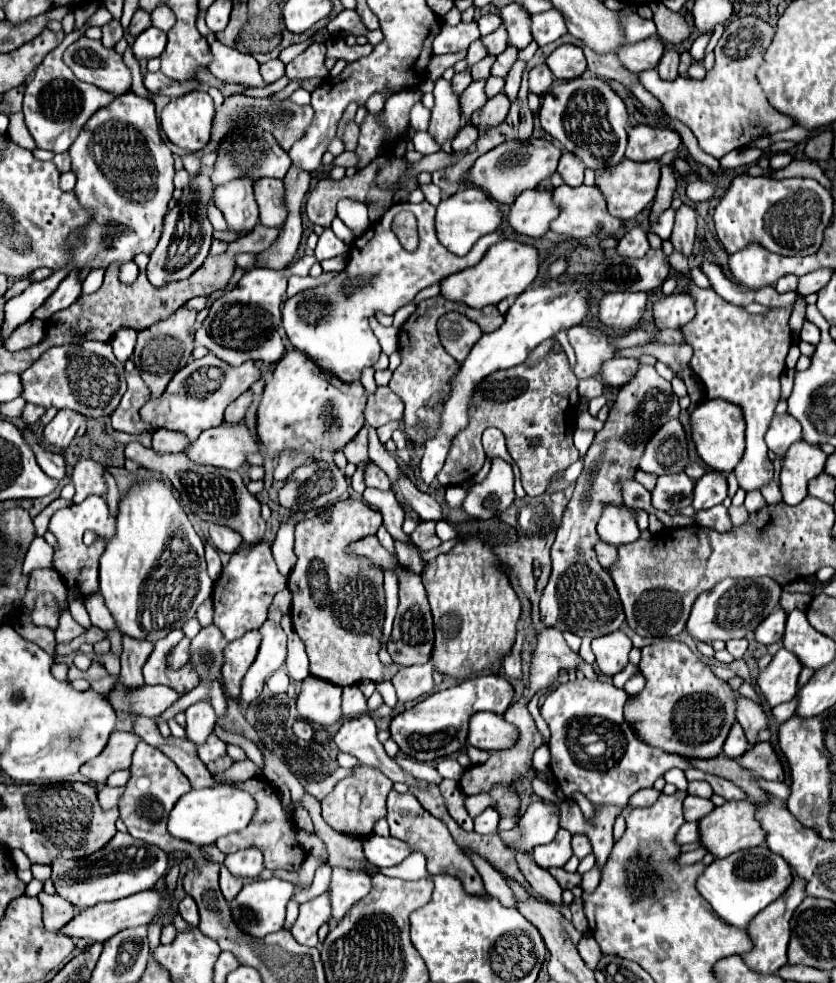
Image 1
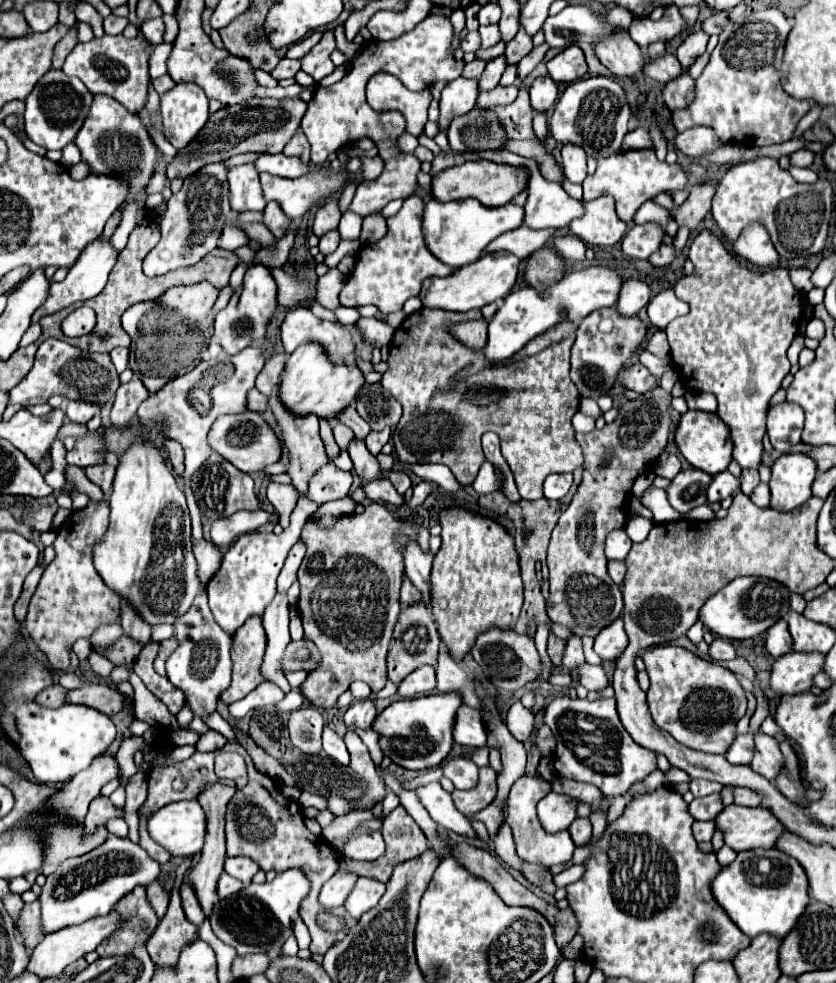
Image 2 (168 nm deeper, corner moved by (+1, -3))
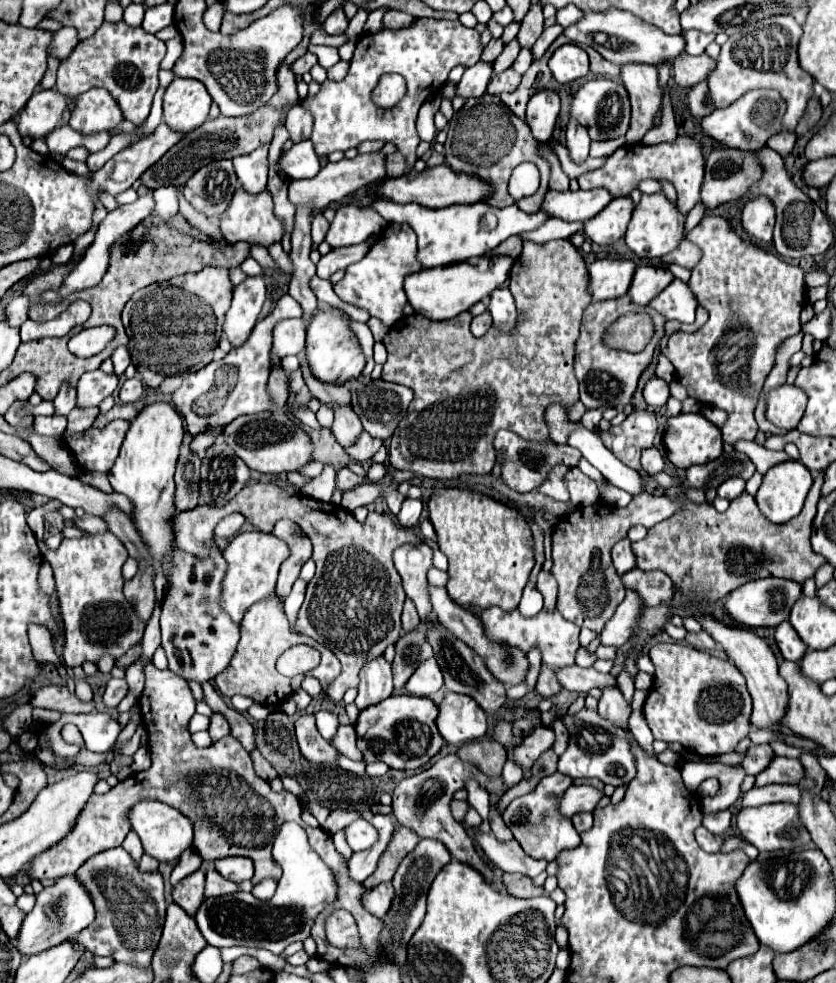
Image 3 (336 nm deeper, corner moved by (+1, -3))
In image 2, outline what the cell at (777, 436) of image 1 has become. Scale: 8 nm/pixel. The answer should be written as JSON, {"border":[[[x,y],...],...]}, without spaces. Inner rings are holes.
{"border":[[[781,402],[767,412],[767,434],[775,450],[789,452],[791,446],[801,442],[803,408],[793,402]]]}

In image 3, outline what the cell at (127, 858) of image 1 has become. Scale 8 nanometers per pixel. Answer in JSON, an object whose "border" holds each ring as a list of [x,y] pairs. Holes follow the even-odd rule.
{"border":[[[75,874],[61,876],[55,880],[53,886],[45,886],[37,894],[37,902],[33,910],[25,916],[25,922],[21,926],[17,946],[23,954],[29,954],[29,956],[43,952],[63,942],[63,938],[69,938],[69,934],[79,934],[93,920],[95,920],[95,908],[93,908],[93,898],[89,890],[81,884],[81,880]]]}

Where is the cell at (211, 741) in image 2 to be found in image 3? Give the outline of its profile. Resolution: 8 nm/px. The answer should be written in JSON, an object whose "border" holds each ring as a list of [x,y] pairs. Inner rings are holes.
{"border":[[[213,714],[213,716],[211,716],[211,726],[209,726],[207,732],[209,732],[211,740],[217,742],[217,740],[229,736],[229,734],[231,734],[231,728],[229,728],[227,720],[225,720],[221,714]]]}

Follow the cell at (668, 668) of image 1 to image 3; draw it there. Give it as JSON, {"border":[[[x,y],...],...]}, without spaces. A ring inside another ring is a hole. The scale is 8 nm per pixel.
{"border":[[[681,642],[655,644],[649,656],[655,664],[655,676],[643,714],[655,740],[679,742],[703,758],[735,752],[737,744],[749,734],[751,716],[751,696],[739,668]]]}

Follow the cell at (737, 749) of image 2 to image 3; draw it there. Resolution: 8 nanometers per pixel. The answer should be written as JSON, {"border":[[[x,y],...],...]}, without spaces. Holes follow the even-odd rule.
{"border":[[[759,744],[759,746],[749,746],[743,754],[743,770],[745,774],[759,774],[763,768],[767,768],[767,762],[771,762],[773,750],[769,744]]]}

